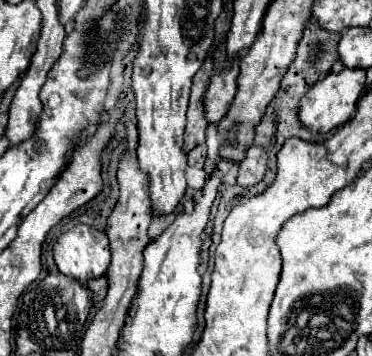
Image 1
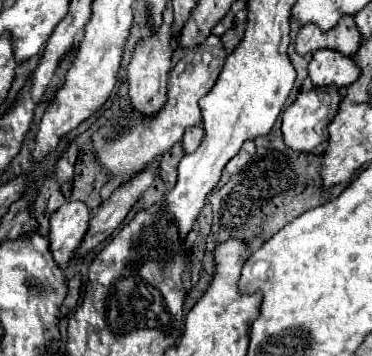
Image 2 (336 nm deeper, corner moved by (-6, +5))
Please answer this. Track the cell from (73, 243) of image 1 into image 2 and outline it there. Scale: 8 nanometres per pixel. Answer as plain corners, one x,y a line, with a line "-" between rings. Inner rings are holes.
66,202
50,216
50,252
60,268
72,260
90,226
90,210
84,202

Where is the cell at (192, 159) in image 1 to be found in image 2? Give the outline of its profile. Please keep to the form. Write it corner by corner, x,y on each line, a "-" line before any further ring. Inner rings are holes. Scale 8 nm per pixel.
192,126
192,128
186,128
186,132
184,132
184,136
182,136
182,146
184,146
184,152
186,152
186,154
194,152
194,150
200,146
202,136
204,136
202,126

